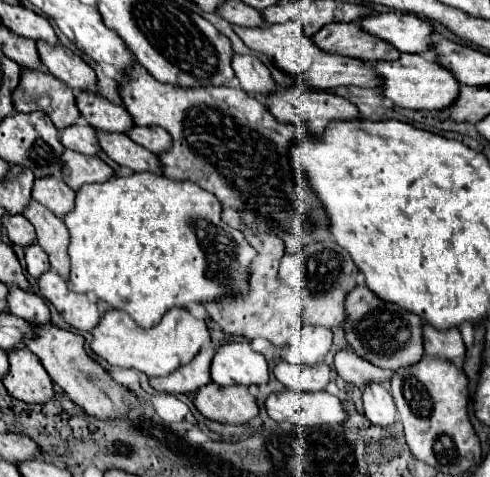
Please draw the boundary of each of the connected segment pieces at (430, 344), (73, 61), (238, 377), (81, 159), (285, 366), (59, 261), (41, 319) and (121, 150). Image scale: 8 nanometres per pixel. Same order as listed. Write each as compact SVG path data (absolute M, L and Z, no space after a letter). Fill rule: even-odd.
M424 325L424 351L428 357L442 357L460 367L466 359L466 347L458 329L438 331L432 325Z
M38 41L38 53L44 67L62 83L72 87L76 93L80 91L96 91L98 79L94 69L76 53L68 51L64 45L48 45Z
M226 343L212 359L212 381L230 385L266 385L270 381L270 371L264 355L250 349L248 343Z
M64 151L62 155L62 173L66 185L70 185L74 191L78 191L82 185L88 183L102 183L110 181L114 177L114 171L110 165L106 165L100 157L86 157L76 151Z
M278 363L274 367L274 375L290 391L324 391L332 379L332 369L326 363L318 365Z
M30 201L30 207L22 215L36 227L36 243L48 253L52 271L60 273L60 277L68 281L70 231L64 227L64 221L36 201Z
M10 287L8 305L10 305L10 313L14 313L16 317L22 317L24 321L32 325L50 323L50 309L44 303L44 299L36 293L22 291L18 287Z
M98 131L98 139L100 139L102 151L110 159L114 159L118 165L128 167L134 173L140 173L140 171L162 173L160 157L154 155L154 153L150 153L148 149L142 149L138 143L130 141L128 135Z

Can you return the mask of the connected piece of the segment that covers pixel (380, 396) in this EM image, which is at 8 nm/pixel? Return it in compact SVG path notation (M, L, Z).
M368 385L364 389L364 415L380 427L390 427L396 423L396 405L388 389L382 385Z

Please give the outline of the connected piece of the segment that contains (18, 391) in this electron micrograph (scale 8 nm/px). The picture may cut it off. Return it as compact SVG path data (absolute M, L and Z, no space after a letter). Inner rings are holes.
M26 347L8 353L10 373L2 379L8 393L24 403L46 403L54 399L54 381L42 363Z

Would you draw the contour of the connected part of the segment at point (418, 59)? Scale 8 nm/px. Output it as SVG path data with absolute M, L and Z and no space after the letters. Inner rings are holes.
M402 53L396 61L376 61L374 71L382 79L382 95L388 97L394 105L406 109L446 109L458 95L458 81L450 71L438 65L428 55Z

